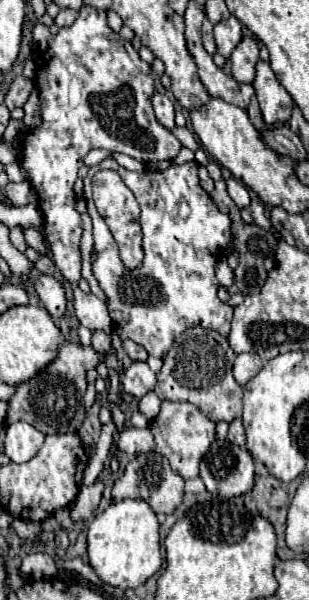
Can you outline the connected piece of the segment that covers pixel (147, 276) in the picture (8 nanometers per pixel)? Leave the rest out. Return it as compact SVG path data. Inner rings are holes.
M107 157L99 165L89 167L89 175L85 177L85 201L87 213L93 219L95 239L93 275L109 297L107 309L113 319L113 329L121 339L133 339L155 357L163 357L173 345L173 339L189 327L199 325L203 329L215 329L227 337L233 317L233 309L227 303L221 303L217 296L219 285L215 281L215 265L225 243L231 239L231 217L221 213L211 197L201 189L197 169L199 165L191 161L185 165L171 165L167 171L135 173ZM99 169L117 171L133 195L137 195L145 251L145 259L139 269L129 271L123 267L117 243L93 205L91 177Z

